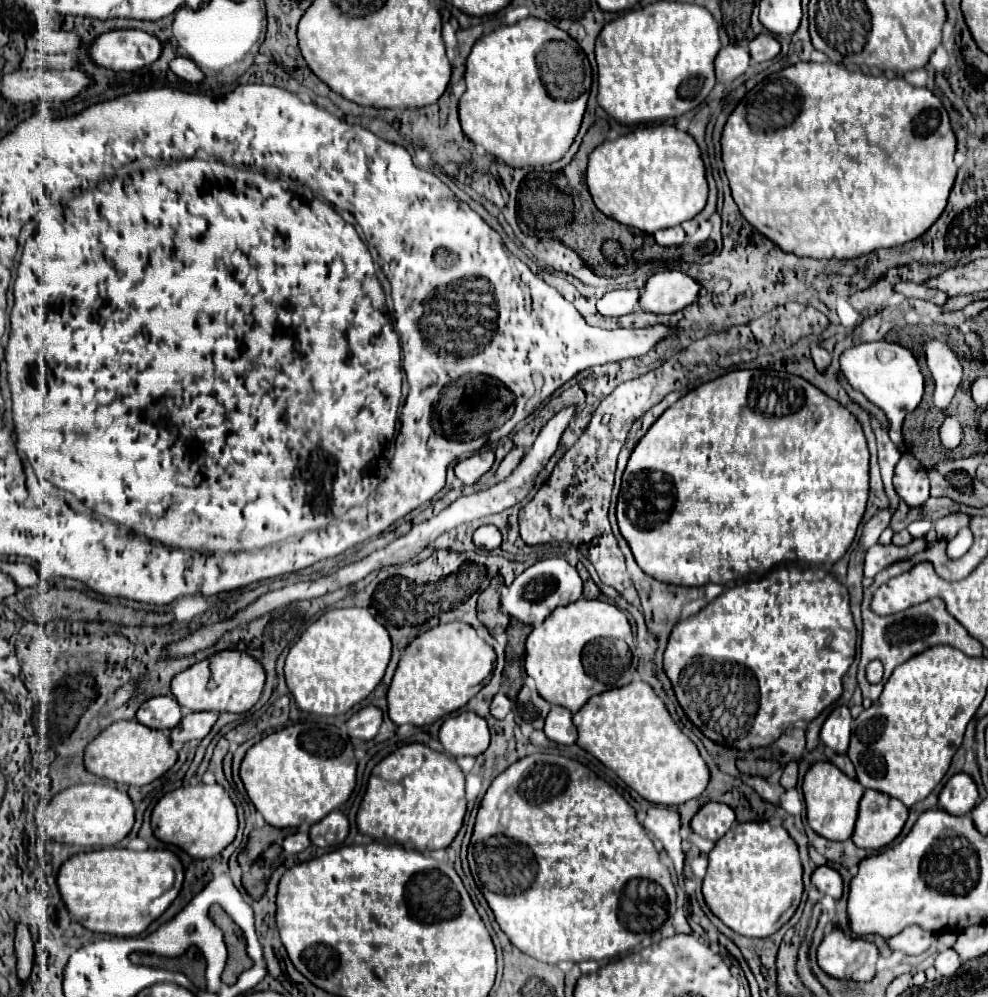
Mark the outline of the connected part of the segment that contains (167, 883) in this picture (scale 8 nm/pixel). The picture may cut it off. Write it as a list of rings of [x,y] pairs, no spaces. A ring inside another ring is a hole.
[[[120,847],[86,851],[62,863],[58,889],[68,911],[90,931],[108,935],[138,935],[156,921],[178,897],[184,883],[184,867],[168,849],[130,851]]]

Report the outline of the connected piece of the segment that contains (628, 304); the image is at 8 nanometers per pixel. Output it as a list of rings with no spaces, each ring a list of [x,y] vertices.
[[[618,289],[618,291],[606,293],[602,299],[598,299],[598,311],[606,317],[622,317],[622,315],[632,313],[636,309],[638,301],[640,301],[640,291]]]

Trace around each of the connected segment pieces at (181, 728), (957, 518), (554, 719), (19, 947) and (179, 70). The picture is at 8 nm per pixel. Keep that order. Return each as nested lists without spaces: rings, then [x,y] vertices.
[[[202,711],[202,713],[188,713],[184,717],[184,721],[180,721],[172,733],[170,733],[170,739],[172,743],[188,743],[192,739],[198,739],[202,741],[210,729],[214,727],[218,715],[212,713],[212,711]]]
[[[952,513],[952,515],[948,515],[948,517],[938,519],[938,521],[934,523],[934,529],[936,529],[936,533],[938,533],[938,539],[950,541],[950,539],[958,533],[960,527],[966,527],[966,525],[968,525],[968,521],[970,521],[970,517],[964,515],[964,513]]]
[[[554,707],[548,713],[544,733],[546,733],[548,739],[552,739],[556,743],[562,743],[562,745],[572,745],[578,739],[578,729],[574,727],[572,713],[564,707]]]
[[[16,925],[16,955],[18,955],[18,975],[22,981],[28,979],[34,963],[34,941],[28,925]]]
[[[176,57],[176,59],[170,63],[170,69],[172,69],[178,77],[182,77],[182,79],[186,79],[186,81],[190,81],[190,83],[200,83],[200,81],[204,79],[204,73],[202,73],[198,67],[194,67],[194,63],[190,63],[190,59],[186,59],[186,57]]]

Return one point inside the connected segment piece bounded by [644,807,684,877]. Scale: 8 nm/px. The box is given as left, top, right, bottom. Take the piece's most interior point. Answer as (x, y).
(665, 823)

